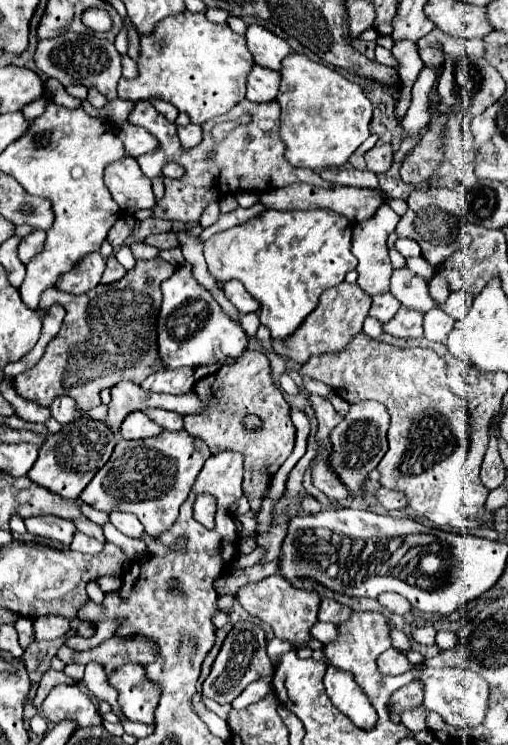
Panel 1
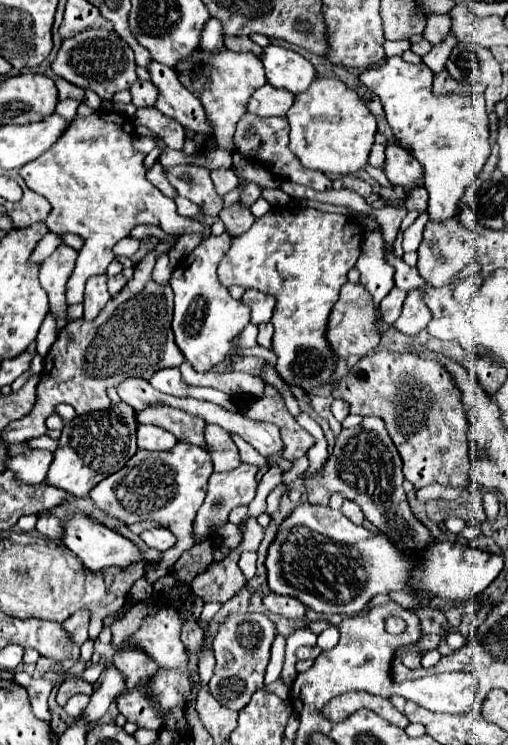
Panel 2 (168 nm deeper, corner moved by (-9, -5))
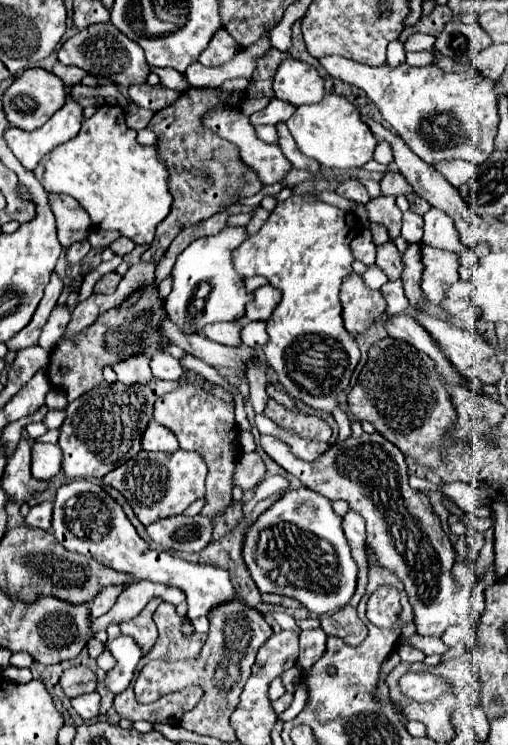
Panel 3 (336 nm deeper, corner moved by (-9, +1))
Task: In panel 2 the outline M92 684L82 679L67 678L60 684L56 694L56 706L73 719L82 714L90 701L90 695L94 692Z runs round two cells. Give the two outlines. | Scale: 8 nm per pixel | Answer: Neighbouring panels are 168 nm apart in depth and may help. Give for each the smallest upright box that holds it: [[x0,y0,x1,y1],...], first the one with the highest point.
[[56,678,94,707],[61,693,90,719]]

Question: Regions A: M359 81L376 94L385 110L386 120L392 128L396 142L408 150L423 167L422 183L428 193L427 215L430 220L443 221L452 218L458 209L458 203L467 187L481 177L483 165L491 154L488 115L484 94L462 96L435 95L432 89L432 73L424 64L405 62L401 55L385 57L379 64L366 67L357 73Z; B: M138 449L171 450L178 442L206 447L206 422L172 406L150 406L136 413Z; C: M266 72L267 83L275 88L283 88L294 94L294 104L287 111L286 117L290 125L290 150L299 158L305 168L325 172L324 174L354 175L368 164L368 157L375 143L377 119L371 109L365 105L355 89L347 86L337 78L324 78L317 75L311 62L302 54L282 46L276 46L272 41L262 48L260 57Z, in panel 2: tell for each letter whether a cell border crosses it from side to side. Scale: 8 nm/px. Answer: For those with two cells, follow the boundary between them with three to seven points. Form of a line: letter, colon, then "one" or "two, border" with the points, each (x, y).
A: one
B: two, border (138, 425), (146, 423), (158, 425), (166, 429), (177, 440)
C: two, border (317, 75), (304, 90), (294, 95)

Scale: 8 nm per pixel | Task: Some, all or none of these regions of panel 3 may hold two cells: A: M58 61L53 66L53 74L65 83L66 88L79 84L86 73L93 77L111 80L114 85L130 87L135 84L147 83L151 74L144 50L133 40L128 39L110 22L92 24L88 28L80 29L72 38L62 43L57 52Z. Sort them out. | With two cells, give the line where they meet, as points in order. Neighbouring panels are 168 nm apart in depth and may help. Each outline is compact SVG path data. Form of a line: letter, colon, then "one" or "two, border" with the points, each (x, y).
A: two, border (57, 61), (77, 65), (86, 72)

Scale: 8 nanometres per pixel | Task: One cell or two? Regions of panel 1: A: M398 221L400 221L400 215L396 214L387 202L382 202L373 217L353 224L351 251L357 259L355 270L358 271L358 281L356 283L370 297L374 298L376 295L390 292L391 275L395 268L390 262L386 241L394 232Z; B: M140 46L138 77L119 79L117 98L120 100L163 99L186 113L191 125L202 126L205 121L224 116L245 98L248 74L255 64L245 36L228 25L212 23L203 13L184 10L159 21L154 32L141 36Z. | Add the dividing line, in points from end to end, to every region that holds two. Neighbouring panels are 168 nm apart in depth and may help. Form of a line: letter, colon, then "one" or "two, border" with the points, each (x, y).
A: one
B: one

